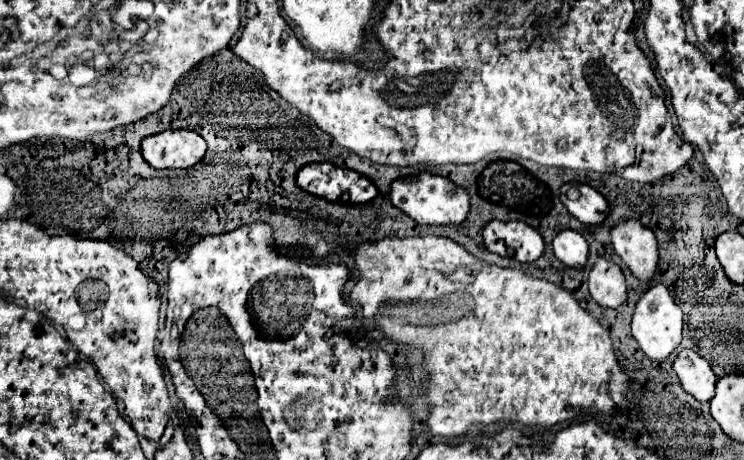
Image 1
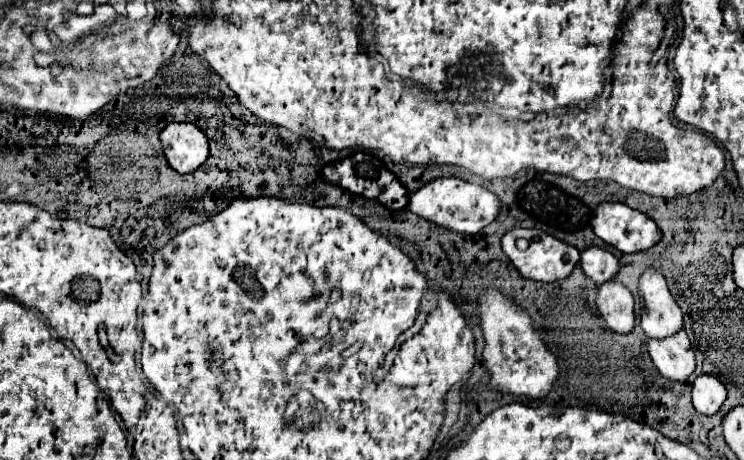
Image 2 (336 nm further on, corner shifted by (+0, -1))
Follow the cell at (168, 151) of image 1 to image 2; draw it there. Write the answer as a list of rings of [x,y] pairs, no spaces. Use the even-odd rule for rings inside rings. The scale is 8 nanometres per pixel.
[[[169,123],[161,131],[161,147],[177,173],[191,173],[209,155],[209,143],[193,123]]]

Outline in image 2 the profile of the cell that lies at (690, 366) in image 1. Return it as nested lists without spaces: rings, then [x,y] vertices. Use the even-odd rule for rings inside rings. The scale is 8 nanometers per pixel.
[[[701,375],[695,379],[695,383],[693,383],[693,407],[701,415],[715,415],[721,409],[725,397],[727,397],[727,391],[717,377]]]

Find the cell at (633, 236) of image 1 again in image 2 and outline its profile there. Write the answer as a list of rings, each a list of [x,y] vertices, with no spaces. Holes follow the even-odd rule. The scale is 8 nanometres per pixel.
[[[647,269],[639,281],[639,295],[645,303],[641,327],[649,339],[665,339],[683,329],[683,313],[661,273]]]

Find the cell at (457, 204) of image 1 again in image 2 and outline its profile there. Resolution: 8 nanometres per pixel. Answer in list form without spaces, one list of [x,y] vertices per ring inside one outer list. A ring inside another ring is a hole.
[[[441,177],[435,179],[427,185],[423,185],[417,193],[409,197],[407,209],[431,223],[437,223],[445,229],[465,233],[465,235],[475,235],[483,227],[487,227],[491,221],[497,219],[501,211],[501,201],[481,185],[457,179],[457,177]]]

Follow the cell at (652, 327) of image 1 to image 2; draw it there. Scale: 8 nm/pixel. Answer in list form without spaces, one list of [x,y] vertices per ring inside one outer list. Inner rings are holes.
[[[685,331],[667,337],[665,341],[649,341],[649,355],[659,373],[671,381],[687,381],[695,371],[695,353]]]

